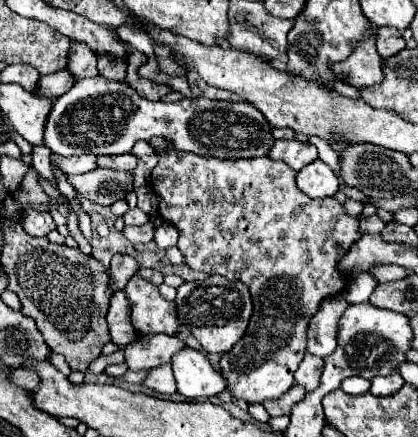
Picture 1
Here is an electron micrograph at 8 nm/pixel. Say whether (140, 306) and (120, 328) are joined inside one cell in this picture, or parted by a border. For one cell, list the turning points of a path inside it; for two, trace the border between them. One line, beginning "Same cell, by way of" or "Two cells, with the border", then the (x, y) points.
Two cells, with the border (123, 290), (129, 301), (131, 301), (133, 325), (140, 333), (140, 336)

